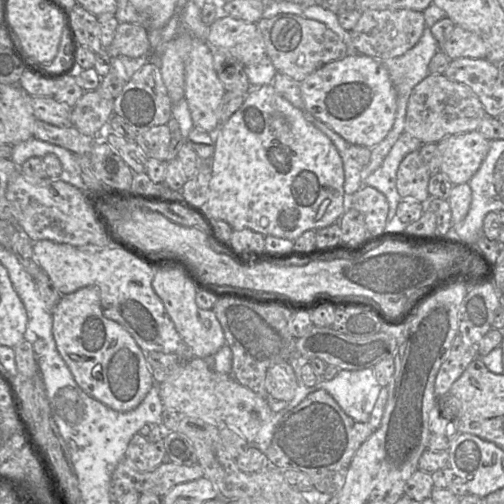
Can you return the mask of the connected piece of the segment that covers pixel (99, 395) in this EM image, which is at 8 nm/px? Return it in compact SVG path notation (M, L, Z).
M84 287L61 297L51 311L56 349L78 386L89 396L118 412L138 407L154 386L144 351L117 322L103 315L96 287Z

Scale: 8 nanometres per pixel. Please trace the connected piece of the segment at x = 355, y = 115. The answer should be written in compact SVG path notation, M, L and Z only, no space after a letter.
M347 54L330 62L300 83L306 110L351 145L373 148L391 130L396 116L396 90L382 60Z

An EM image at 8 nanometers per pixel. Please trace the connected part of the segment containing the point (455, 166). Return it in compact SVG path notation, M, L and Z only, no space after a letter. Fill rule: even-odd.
M478 131L451 135L437 143L440 172L453 185L468 183L489 151L488 141Z

